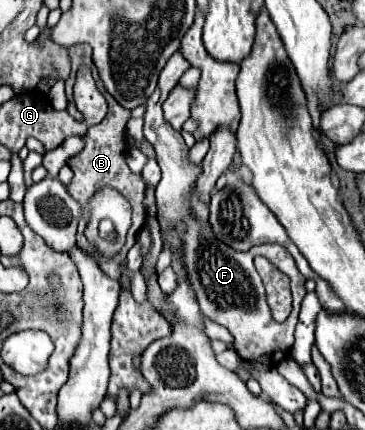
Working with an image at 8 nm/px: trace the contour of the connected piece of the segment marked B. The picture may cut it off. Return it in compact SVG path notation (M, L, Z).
M105 91L103 95L105 95L105 99L107 99L107 103L109 103L109 113L107 113L107 117L105 117L99 125L93 125L93 127L87 129L87 133L85 133L85 149L67 161L67 165L69 165L69 167L73 169L73 173L75 173L73 179L71 179L71 183L67 185L67 191L69 191L69 195L75 197L75 199L81 203L81 207L83 207L83 217L81 217L81 221L79 221L79 231L77 231L77 245L79 245L83 251L87 251L93 255L97 255L97 253L95 253L95 249L93 249L92 245L89 245L89 241L87 241L85 235L83 235L83 229L87 227L87 221L89 221L89 199L91 199L97 191L101 191L103 187L111 187L111 189L117 189L117 191L131 203L131 207L133 207L133 225L131 225L131 229L129 229L125 247L123 247L111 261L107 261L107 259L101 257L101 255L95 256L102 271L110 278L118 280L121 277L120 267L123 265L123 261L125 261L127 251L129 251L131 245L135 243L135 237L137 237L139 229L141 229L143 223L145 223L145 215L147 215L147 213L145 213L145 207L143 207L145 185L143 185L143 181L141 181L141 175L135 175L135 173L127 167L127 161L125 161L125 157L127 157L126 152L128 151L128 146L127 149L125 149L125 126L130 119L131 111L121 107L107 91Z

